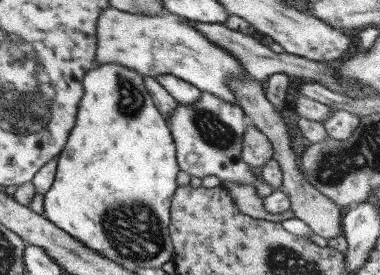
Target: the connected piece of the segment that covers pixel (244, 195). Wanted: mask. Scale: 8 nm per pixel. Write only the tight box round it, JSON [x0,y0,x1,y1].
[220,180,294,222]

